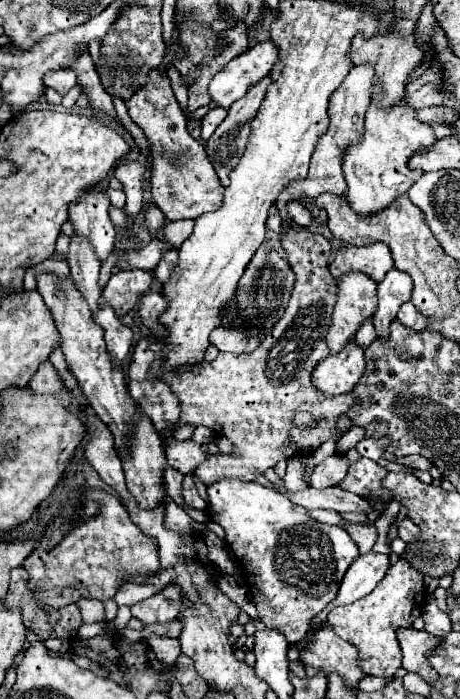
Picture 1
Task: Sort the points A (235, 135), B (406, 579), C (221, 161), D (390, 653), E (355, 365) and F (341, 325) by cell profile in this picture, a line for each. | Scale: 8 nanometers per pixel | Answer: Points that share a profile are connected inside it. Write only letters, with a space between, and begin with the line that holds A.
A C
B D
E
F

